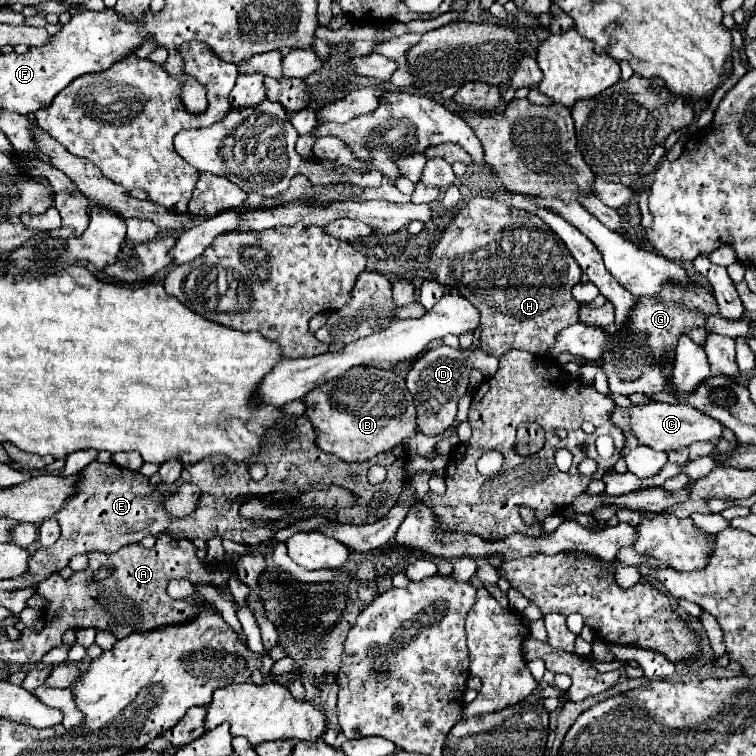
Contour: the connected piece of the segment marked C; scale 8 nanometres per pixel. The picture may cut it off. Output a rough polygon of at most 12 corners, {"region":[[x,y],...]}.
{"region":[[688,404],[616,408],[612,422],[654,450],[712,442],[724,426]]}

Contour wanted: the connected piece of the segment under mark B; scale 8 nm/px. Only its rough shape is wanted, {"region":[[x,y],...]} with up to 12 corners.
{"region":[[354,366],[308,392],[318,446],[348,464],[420,432],[402,372]]}

